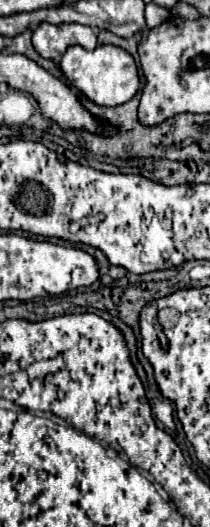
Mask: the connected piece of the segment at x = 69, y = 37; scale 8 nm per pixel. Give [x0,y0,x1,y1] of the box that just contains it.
[32,24,96,62]

